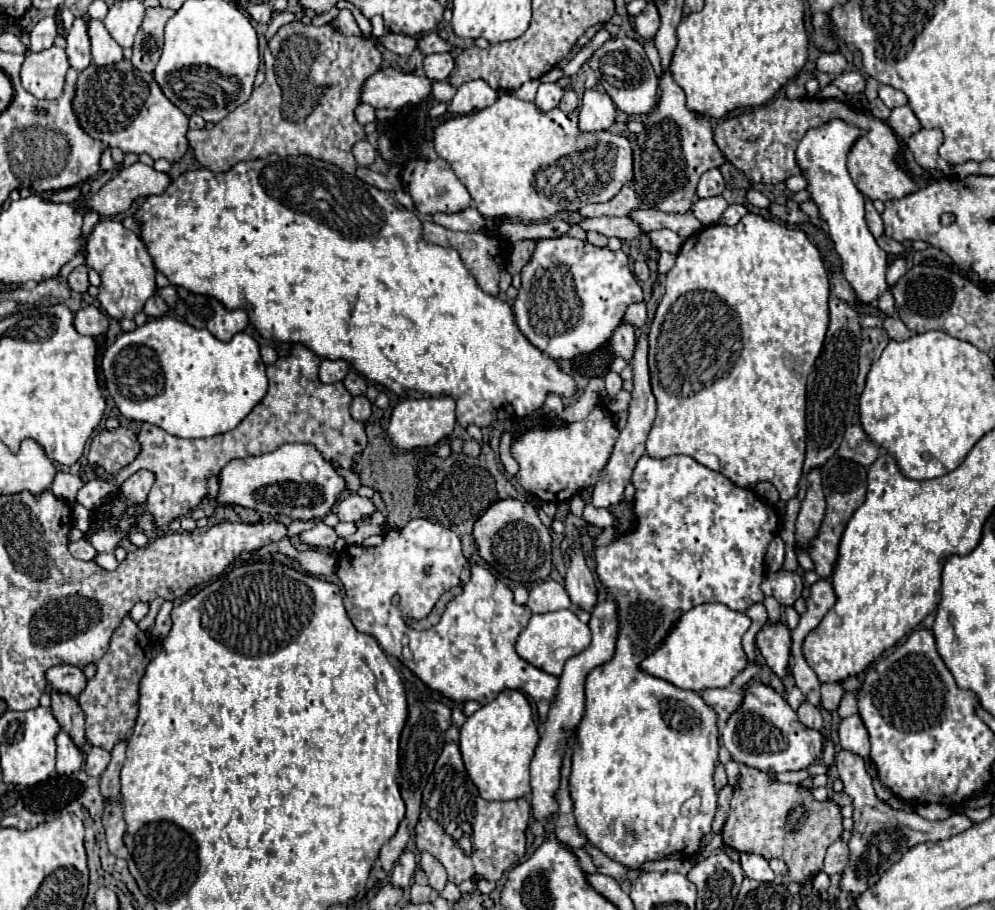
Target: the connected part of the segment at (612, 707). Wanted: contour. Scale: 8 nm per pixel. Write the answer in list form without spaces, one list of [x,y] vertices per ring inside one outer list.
[[[644,455],[634,467],[632,485],[636,487],[634,515],[638,517],[638,527],[626,535],[620,535],[610,545],[598,545],[594,549],[596,575],[600,579],[602,587],[606,589],[608,597],[618,603],[618,609],[616,609],[616,613],[618,613],[618,641],[616,641],[614,657],[608,663],[592,669],[586,677],[586,711],[584,711],[582,721],[578,723],[578,731],[576,731],[578,739],[574,743],[572,775],[570,775],[570,795],[574,801],[574,817],[578,821],[578,829],[606,857],[610,857],[612,861],[616,861],[624,867],[640,867],[646,861],[660,861],[660,859],[692,859],[700,851],[702,837],[706,833],[710,833],[710,825],[712,825],[712,819],[716,813],[716,789],[714,789],[712,775],[714,775],[714,767],[718,763],[720,743],[718,743],[718,727],[716,727],[718,717],[716,717],[714,709],[710,709],[710,705],[706,705],[698,693],[678,689],[678,687],[670,685],[668,681],[662,681],[654,675],[644,673],[640,669],[640,663],[662,645],[662,641],[670,635],[670,631],[674,629],[674,625],[678,623],[682,613],[690,611],[696,605],[724,603],[734,611],[746,611],[748,607],[762,603],[764,593],[760,589],[760,583],[764,579],[764,555],[766,555],[770,541],[776,537],[778,525],[780,525],[780,515],[774,505],[768,505],[766,501],[756,497],[754,491],[750,491],[750,489],[736,487],[724,475],[696,463],[692,457],[686,457],[686,455],[672,455],[666,459],[654,459],[654,457]]]

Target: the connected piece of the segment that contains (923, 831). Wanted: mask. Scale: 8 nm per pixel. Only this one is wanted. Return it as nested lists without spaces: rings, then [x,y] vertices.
[[[840,749],[836,753],[836,771],[838,777],[844,783],[844,791],[852,797],[854,801],[854,837],[848,841],[850,845],[850,863],[840,879],[840,889],[850,891],[850,893],[862,893],[866,887],[874,885],[878,877],[892,865],[896,863],[910,847],[926,841],[940,841],[948,839],[952,835],[958,835],[972,825],[976,825],[970,817],[964,813],[954,813],[952,817],[944,821],[926,821],[918,813],[906,813],[906,811],[894,811],[890,809],[884,801],[880,801],[872,789],[872,779],[864,769],[862,757]]]

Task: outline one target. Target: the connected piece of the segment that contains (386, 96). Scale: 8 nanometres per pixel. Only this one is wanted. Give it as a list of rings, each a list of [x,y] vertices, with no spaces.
[[[390,67],[386,71],[378,71],[366,81],[362,89],[362,101],[376,109],[422,105],[430,97],[430,85],[432,81],[428,77],[402,73]]]

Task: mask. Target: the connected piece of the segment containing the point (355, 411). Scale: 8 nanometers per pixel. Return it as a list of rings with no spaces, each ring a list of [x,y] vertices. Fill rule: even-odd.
[[[358,395],[358,397],[352,399],[350,411],[352,411],[352,417],[354,417],[354,419],[358,419],[358,421],[366,421],[366,419],[370,417],[372,405],[370,405],[370,401],[368,401],[364,395]]]

